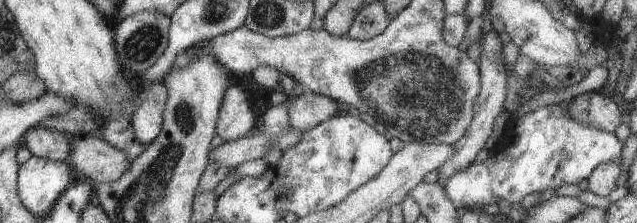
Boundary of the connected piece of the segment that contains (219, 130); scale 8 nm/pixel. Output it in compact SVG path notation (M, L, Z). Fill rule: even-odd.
M235 84L230 85L222 96L216 127L216 134L224 142L244 137L251 130L254 125L254 113L250 106L244 91Z

